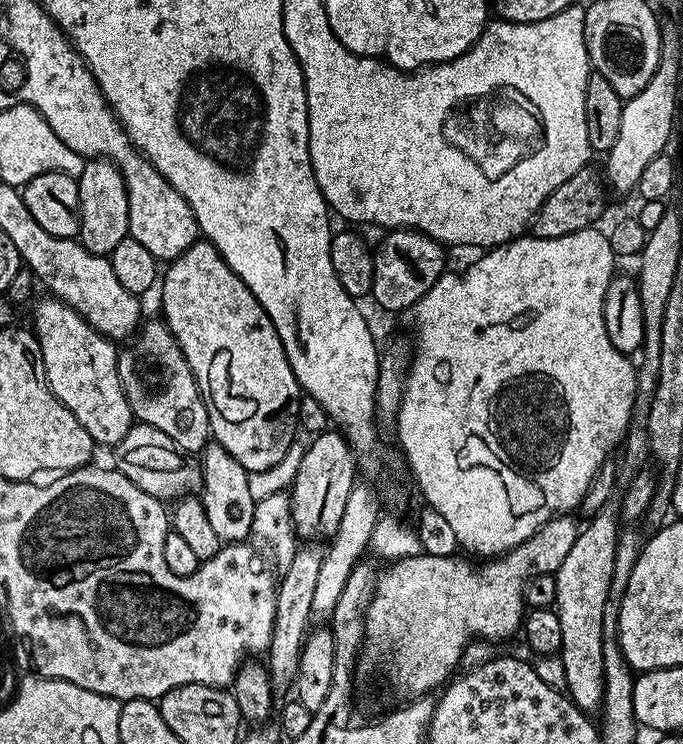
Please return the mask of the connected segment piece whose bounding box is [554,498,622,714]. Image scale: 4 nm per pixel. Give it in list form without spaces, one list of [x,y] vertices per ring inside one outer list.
[[[613,498],[602,506],[602,510],[593,513],[591,520],[580,531],[575,539],[573,547],[566,554],[565,561],[562,562],[555,578],[555,605],[561,623],[562,646],[559,650],[559,658],[566,670],[566,680],[568,684],[568,696],[574,705],[585,714],[592,714],[601,707],[604,698],[605,670],[602,661],[602,613],[605,610],[606,598],[609,596],[609,588],[614,572],[615,548],[620,533],[621,521],[619,499]]]

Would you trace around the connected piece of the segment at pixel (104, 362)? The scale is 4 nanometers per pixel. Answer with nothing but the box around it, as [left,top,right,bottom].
[30,299,134,448]

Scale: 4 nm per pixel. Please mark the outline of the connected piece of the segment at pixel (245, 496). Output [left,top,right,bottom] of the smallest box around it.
[198,442,256,542]

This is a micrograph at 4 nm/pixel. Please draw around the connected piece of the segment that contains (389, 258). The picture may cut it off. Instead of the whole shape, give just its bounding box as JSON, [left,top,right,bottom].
[370,227,446,312]

